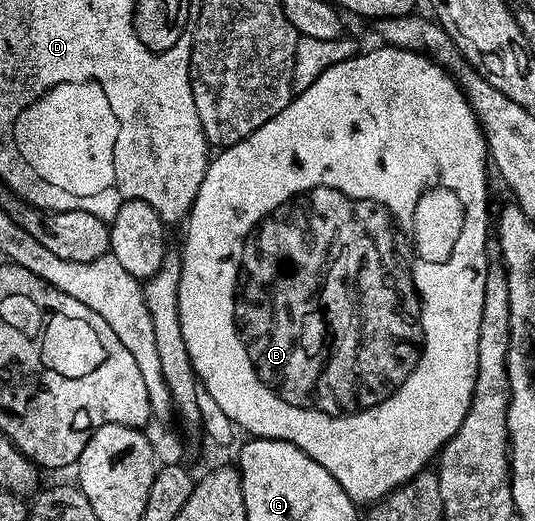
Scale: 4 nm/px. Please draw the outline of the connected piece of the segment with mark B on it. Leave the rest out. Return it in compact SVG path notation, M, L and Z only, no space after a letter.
M377 44L377 47L375 47L375 48L374 48L374 50L369 50L369 51L367 51L367 52L366 52L366 54L364 54L364 52L358 52L358 53L356 53L356 54L354 54L354 55L353 55L353 57L352 57L352 58L348 58L348 59L347 59L347 60L343 60L343 61L342 61L342 62L340 62L340 63L339 63L339 64L335 64L335 68L327 68L327 72L323 72L323 76L319 76L319 80L315 80L315 84L311 84L311 88L307 88L307 89L306 89L306 90L302 90L302 91L300 91L300 93L298 93L298 94L297 94L297 95L296 95L296 97L294 97L294 99L293 99L293 101L291 101L291 102L289 102L289 103L288 103L288 104L287 104L287 108L283 108L283 112L279 112L279 116L275 116L275 117L274 117L274 118L272 118L272 119L271 119L271 120L267 120L267 124L263 124L263 125L262 125L262 126L260 126L260 128L259 128L259 129L257 129L257 130L256 130L256 131L255 131L255 132L251 132L251 136L247 136L247 137L246 137L246 138L244 138L244 140L243 140L243 141L242 141L242 142L237 142L237 143L236 143L236 144L235 144L235 145L233 145L233 146L226 146L226 147L224 147L224 149L222 149L222 150L221 150L221 151L220 151L220 153L218 153L218 154L221 154L221 155L219 155L219 156L218 156L218 158L217 158L217 155L216 155L216 157L214 157L214 158L213 158L213 159L212 159L212 161L210 161L210 164L209 164L209 167L208 167L208 168L207 168L207 172L206 172L206 173L205 173L205 175L204 175L204 176L203 176L203 184L202 184L202 185L201 185L201 187L200 187L200 188L199 188L199 192L198 192L198 193L197 193L197 195L196 195L196 196L195 196L195 200L194 200L194 201L193 201L193 206L192 206L192 208L191 208L191 209L190 209L190 210L189 210L189 217L188 217L188 219L187 219L187 227L188 227L188 226L189 226L189 231L187 231L187 232L186 232L186 234L185 234L185 246L184 246L184 245L183 245L183 261L182 261L182 264L181 264L181 279L180 279L180 280L179 280L179 328L183 328L183 344L185 344L185 345L186 345L186 346L187 346L187 356L188 356L188 357L189 357L189 359L190 359L190 360L191 360L191 364L192 364L192 365L193 365L193 370L194 370L194 371L195 371L195 372L196 372L196 373L197 373L197 381L198 381L198 383L200 383L200 385L201 385L201 386L202 386L202 387L204 387L204 388L205 388L205 390L206 390L206 391L207 391L207 392L209 392L209 393L210 393L210 394L211 394L211 397L212 397L212 399L214 399L214 400L215 400L215 401L216 401L216 403L217 403L217 404L219 404L219 408L221 408L221 409L222 409L222 410L223 410L223 412L224 412L224 413L225 413L225 414L226 414L226 415L227 415L227 417L229 417L229 418L230 418L230 420L231 420L231 421L232 421L232 422L233 422L233 425L234 425L234 427L237 427L237 428L240 428L240 429L241 429L241 430L242 430L242 428L243 428L243 429L245 429L245 430L246 430L246 432L247 432L247 433L246 433L246 435L249 435L249 436L252 436L252 437L255 437L255 438L274 438L274 439L275 439L275 440L287 440L287 441L288 441L288 442L290 442L290 443L291 443L291 444L295 444L295 448L299 448L299 449L300 449L300 450L302 450L302 451L303 451L303 452L307 452L307 456L311 456L311 460L315 460L315 461L316 461L316 462L318 462L318 463L319 463L319 464L323 464L323 468L327 468L327 472L331 472L331 476L335 476L335 480L336 480L336 481L337 481L337 483L338 483L338 484L339 484L339 485L340 485L340 486L341 486L341 487L342 487L342 488L343 488L343 492L347 492L347 496L348 496L348 497L349 497L349 499L351 499L351 501L352 501L352 502L354 502L354 503L355 503L355 504L362 504L362 503L361 503L361 502L365 502L365 503L364 503L364 504L372 504L372 503L375 503L375 502L378 502L378 501L379 501L379 500L380 500L380 498L386 498L386 497L387 497L387 495L388 495L388 494L390 494L390 492L392 492L392 491L393 491L393 490L397 490L397 489L398 489L398 488L400 488L400 486L403 486L403 485L405 485L405 483L407 483L407 482L409 482L409 481L411 481L411 479L413 479L413 478L414 478L414 476L415 476L415 475L416 475L416 474L420 474L420 473L421 473L421 471L422 471L422 470L424 470L424 469L426 469L426 467L428 467L428 466L429 466L429 465L430 465L430 463L432 463L432 462L433 462L433 461L434 461L434 459L436 459L436 458L437 458L437 457L438 457L438 455L440 455L440 453L441 453L441 450L442 450L442 448L443 448L443 447L444 447L444 446L446 446L446 445L447 445L447 444L448 444L448 443L449 443L449 441L450 441L450 440L451 440L451 436L455 436L455 432L459 432L459 424L463 424L463 416L467 416L467 408L471 408L471 396L472 396L472 395L473 395L473 393L474 393L474 392L475 392L475 376L476 376L476 375L477 375L477 369L478 369L478 368L479 368L479 326L480 326L480 325L481 325L481 324L483 324L483 292L484 292L484 291L485 291L485 285L486 285L486 284L487 284L487 272L488 272L488 271L489 271L489 263L490 263L490 261L491 261L491 255L489 255L489 242L490 242L490 246L491 246L491 216L490 216L490 220L489 220L489 174L488 174L488 172L487 172L487 171L485 171L485 162L486 162L486 166L487 166L487 159L488 159L488 158L489 158L489 147L488 147L488 146L486 146L486 144L485 144L485 133L484 133L484 132L482 132L482 131L481 131L481 125L480 125L480 124L478 124L478 122L477 122L477 117L476 117L476 116L475 116L475 112L474 112L474 111L473 111L473 109L472 109L472 108L471 108L471 104L470 104L470 103L469 103L469 102L468 102L468 100L467 100L467 99L466 99L466 98L465 98L465 93L463 93L463 92L462 92L462 91L461 91L461 85L460 85L460 84L459 84L459 83L457 83L457 82L456 82L456 80L454 80L454 78L452 78L452 76L451 76L451 75L449 75L449 74L446 74L446 72L445 72L445 69L443 69L443 68L442 68L442 67L441 67L441 65L440 65L440 64L439 64L439 63L437 63L437 62L435 62L435 61L433 61L433 59L432 59L432 58L430 58L430 57L429 57L429 55L427 55L427 54L419 54L419 53L417 53L417 51L416 51L416 50L404 50L404 49L403 49L403 48L399 48L399 47L398 47L398 46L387 46L387 45L384 45L384 44Z

